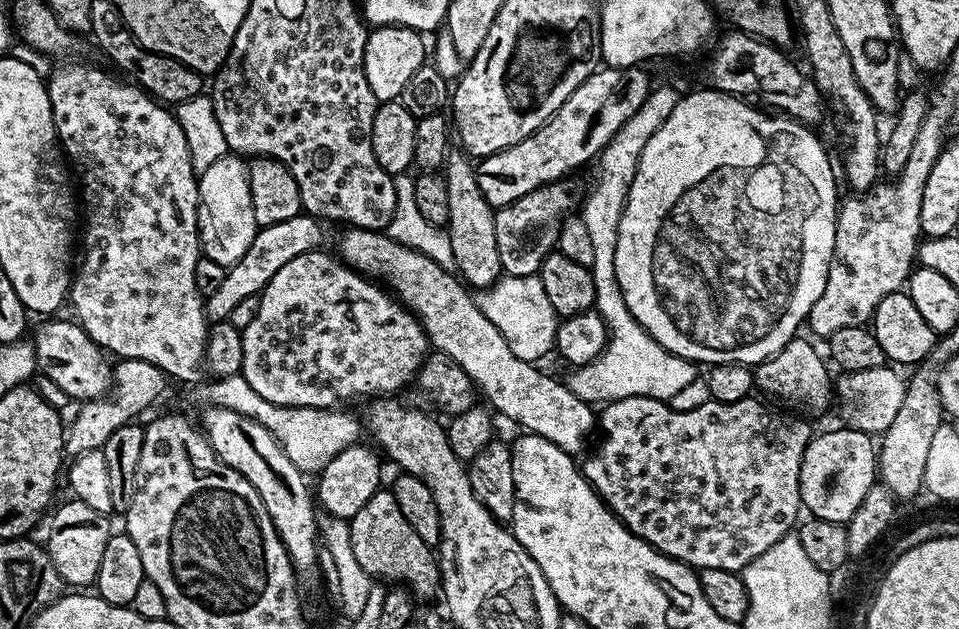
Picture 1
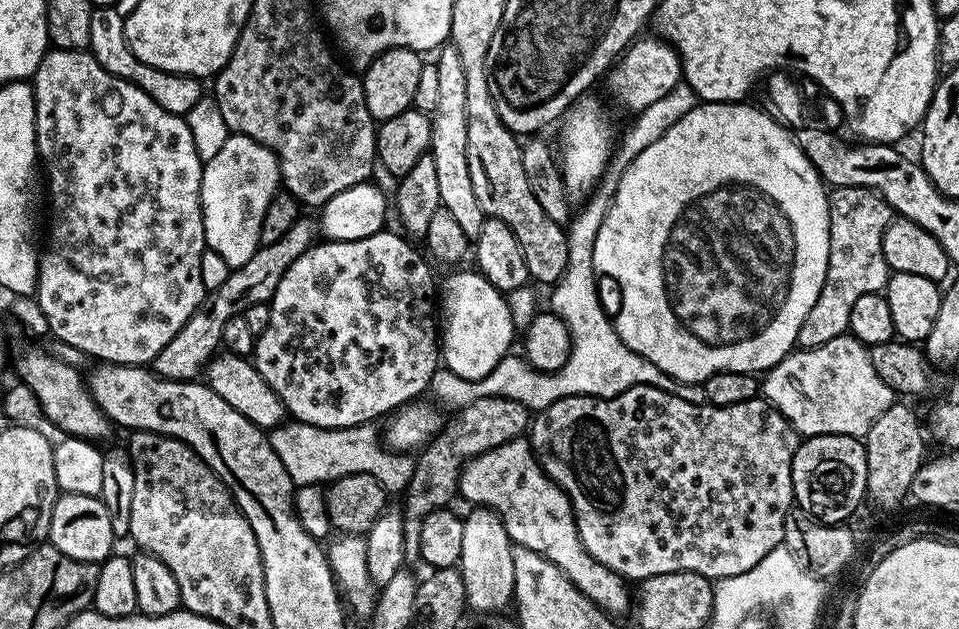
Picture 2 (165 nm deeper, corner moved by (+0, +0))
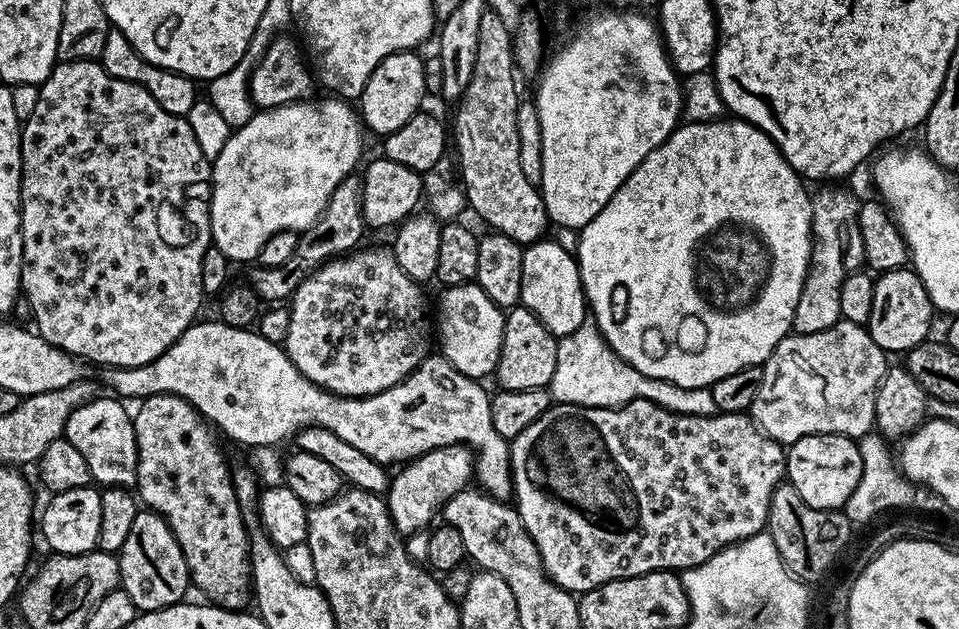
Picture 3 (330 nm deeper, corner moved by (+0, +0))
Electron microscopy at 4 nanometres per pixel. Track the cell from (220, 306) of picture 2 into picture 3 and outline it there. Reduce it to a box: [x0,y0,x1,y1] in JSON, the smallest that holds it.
[248,173,366,304]

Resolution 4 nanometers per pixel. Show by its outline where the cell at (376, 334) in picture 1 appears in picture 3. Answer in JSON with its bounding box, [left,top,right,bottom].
[282,246,434,398]

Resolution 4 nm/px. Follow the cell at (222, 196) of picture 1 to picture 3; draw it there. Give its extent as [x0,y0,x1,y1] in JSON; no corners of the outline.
[210,98,364,262]

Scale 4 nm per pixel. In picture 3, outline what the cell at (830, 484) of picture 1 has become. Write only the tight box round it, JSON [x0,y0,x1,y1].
[786,434,862,510]

